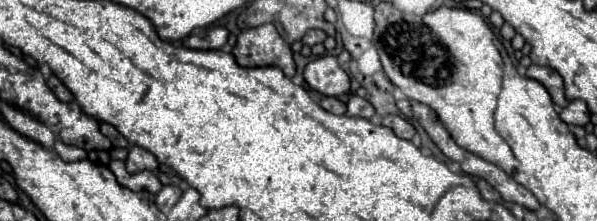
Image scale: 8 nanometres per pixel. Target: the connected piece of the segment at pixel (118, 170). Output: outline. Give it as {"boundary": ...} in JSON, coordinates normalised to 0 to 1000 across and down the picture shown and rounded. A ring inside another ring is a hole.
{"boundary":[[[186,724],[183,760],[186,760],[186,778],[193,787],[196,824],[199,824],[203,842],[223,860],[223,869],[246,860],[246,869],[263,878],[263,869],[270,860],[270,824],[263,814],[260,778],[246,778],[246,769],[240,769],[240,778],[216,787],[216,778],[209,769],[209,733],[206,733],[206,724]]]}

